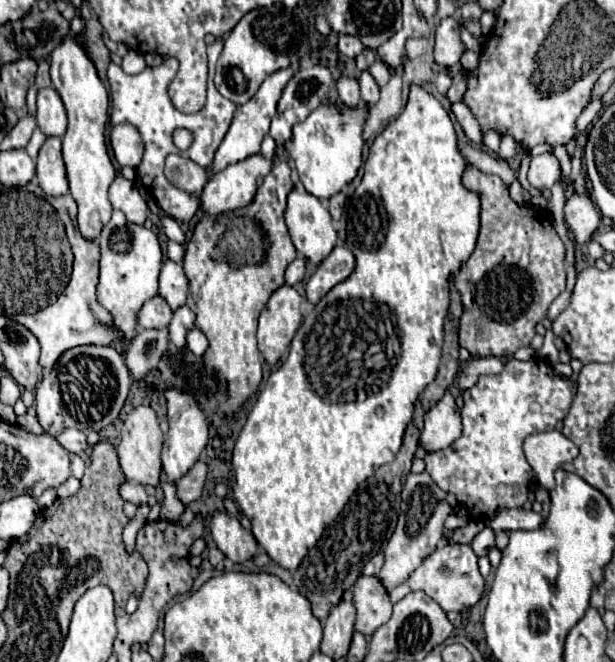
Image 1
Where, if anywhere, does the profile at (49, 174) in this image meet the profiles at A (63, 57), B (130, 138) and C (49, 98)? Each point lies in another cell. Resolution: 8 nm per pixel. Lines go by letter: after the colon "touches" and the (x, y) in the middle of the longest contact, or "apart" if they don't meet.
A: touches (64, 165)
B: apart
C: touches (54, 135)

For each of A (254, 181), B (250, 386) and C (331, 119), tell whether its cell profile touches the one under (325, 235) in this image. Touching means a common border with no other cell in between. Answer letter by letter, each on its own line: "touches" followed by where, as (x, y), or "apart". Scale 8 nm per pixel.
A: apart
B: touches (285, 221)
C: touches (315, 196)

